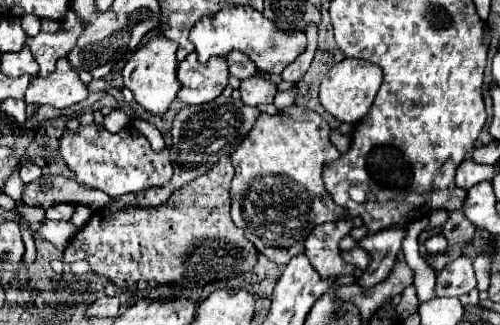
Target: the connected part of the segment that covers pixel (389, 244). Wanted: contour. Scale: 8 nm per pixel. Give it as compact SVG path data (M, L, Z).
M389 226L385 230L379 230L371 236L361 238L357 242L361 248L365 248L365 252L371 258L369 268L359 278L359 284L363 288L371 288L387 278L387 274L391 272L391 268L395 264L399 250L401 250L401 242L403 242L405 234L407 234L405 226Z

